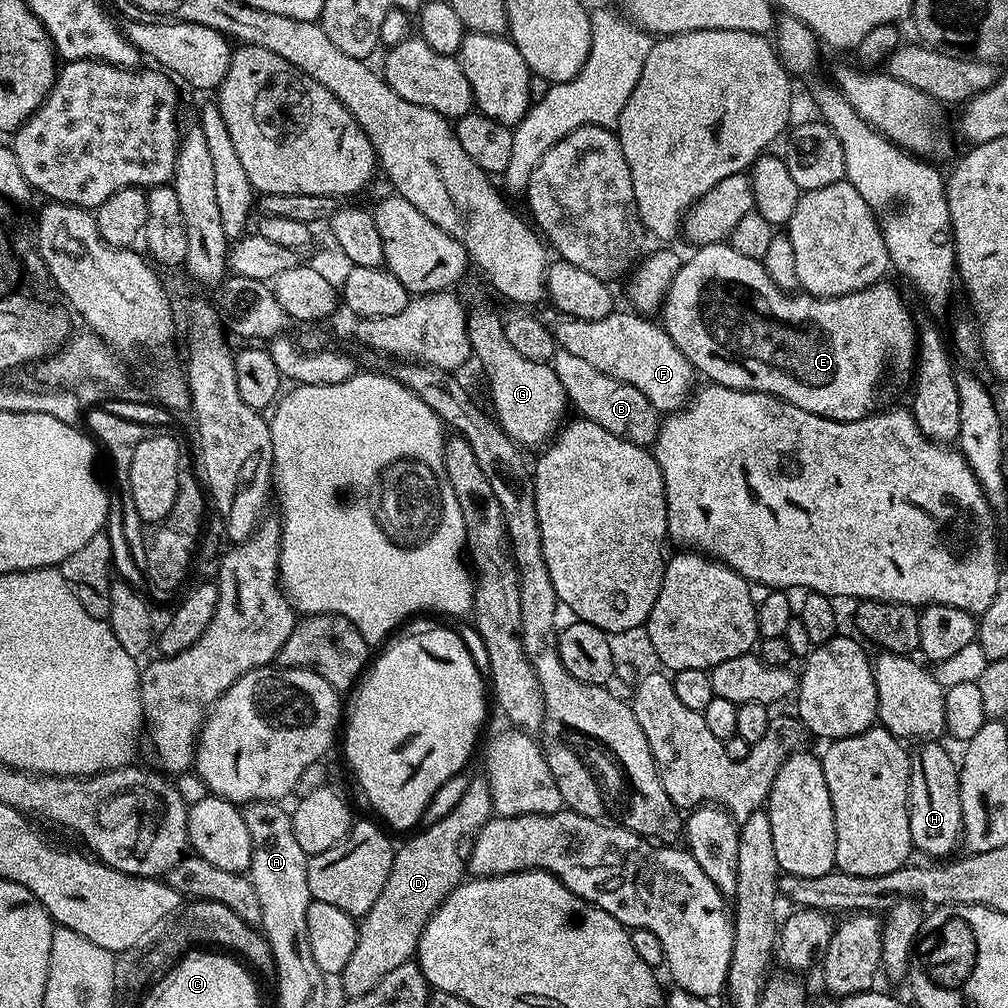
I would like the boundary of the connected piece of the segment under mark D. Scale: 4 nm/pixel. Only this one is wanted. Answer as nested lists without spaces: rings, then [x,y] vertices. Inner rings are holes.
[[[487,779],[472,780],[465,786],[460,801],[441,820],[434,821],[429,828],[421,827],[412,834],[417,836],[410,837],[401,848],[399,845],[395,849],[390,878],[386,878],[386,886],[382,886],[378,902],[374,902],[359,921],[354,954],[350,954],[350,962],[346,962],[338,974],[345,997],[361,996],[374,990],[390,970],[409,963],[415,957],[426,922],[465,879],[472,843],[493,815]]]

